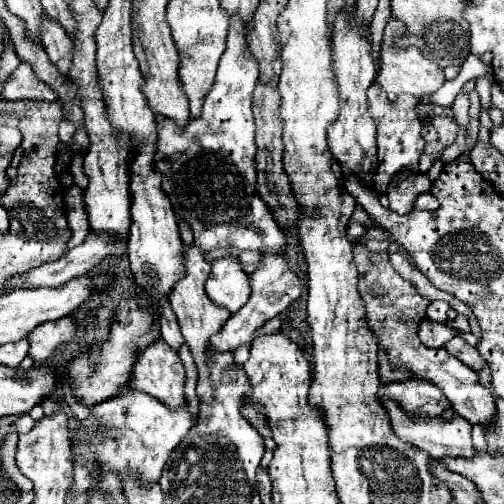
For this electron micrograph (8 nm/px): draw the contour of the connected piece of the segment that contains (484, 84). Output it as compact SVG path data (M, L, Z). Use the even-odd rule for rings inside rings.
M482 75L482 77L478 77L476 79L476 91L478 91L478 95L480 95L480 101L482 101L482 109L490 109L490 87L492 87L492 83L490 83L490 77L488 75Z

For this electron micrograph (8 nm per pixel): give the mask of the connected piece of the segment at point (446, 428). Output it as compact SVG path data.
M386 401L384 405L386 405L386 411L390 415L394 433L402 441L412 443L412 445L428 451L434 459L442 459L446 455L452 455L452 457L472 457L474 455L474 447L472 447L472 439L470 439L472 425L466 419L462 419L460 415L454 415L450 421L446 421L442 417L424 417L424 415L422 417L410 417L394 401Z

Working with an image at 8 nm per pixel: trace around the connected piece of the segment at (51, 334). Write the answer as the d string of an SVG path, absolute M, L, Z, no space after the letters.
M62 317L56 321L42 323L40 327L34 327L34 331L26 335L26 339L30 341L28 357L34 363L48 359L60 343L68 343L74 337L74 329L76 325L70 317Z

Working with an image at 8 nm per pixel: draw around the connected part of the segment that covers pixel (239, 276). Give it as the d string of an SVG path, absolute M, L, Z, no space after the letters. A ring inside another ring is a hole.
M234 255L212 261L212 273L206 281L206 295L230 313L238 311L246 303L250 297L248 275L242 271Z

